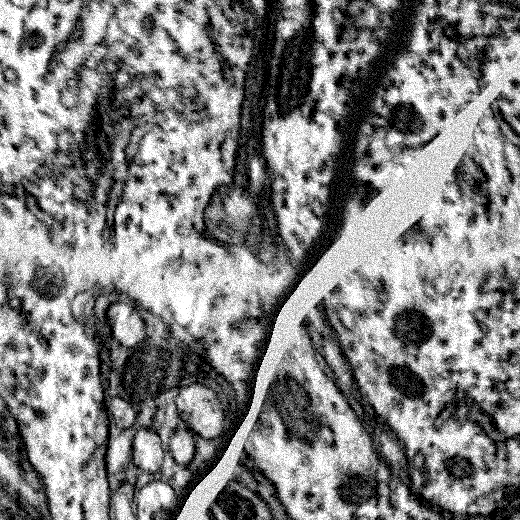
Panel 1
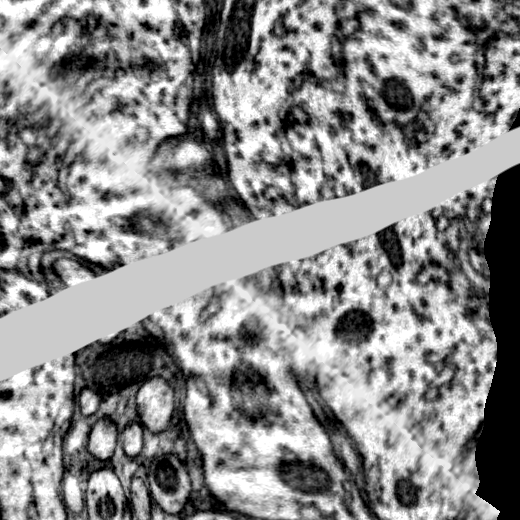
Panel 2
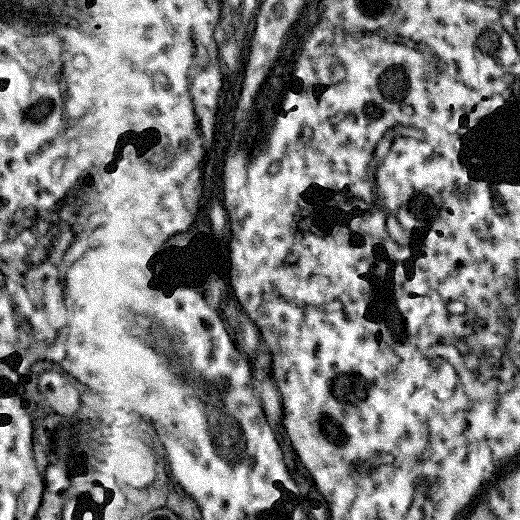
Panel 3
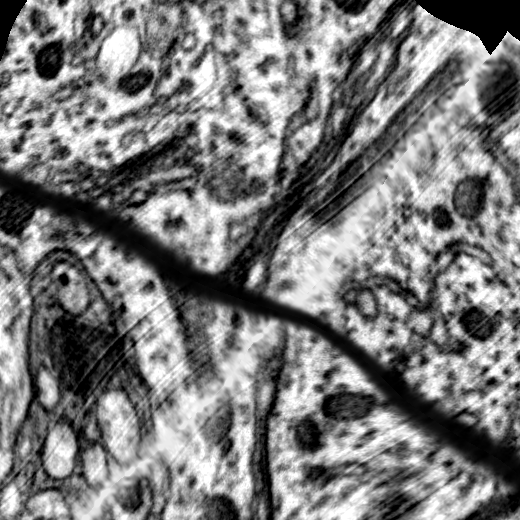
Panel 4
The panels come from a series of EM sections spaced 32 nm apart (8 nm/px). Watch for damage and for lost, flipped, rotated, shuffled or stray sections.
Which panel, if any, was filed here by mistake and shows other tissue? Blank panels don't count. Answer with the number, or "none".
none

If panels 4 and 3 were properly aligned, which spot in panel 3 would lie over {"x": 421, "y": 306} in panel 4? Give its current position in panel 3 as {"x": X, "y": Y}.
{"x": 369, "y": 208}

